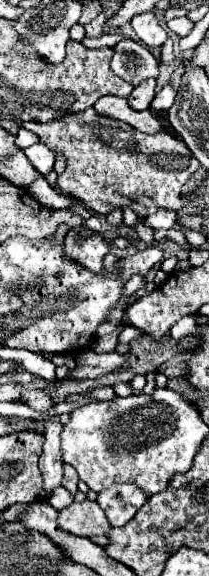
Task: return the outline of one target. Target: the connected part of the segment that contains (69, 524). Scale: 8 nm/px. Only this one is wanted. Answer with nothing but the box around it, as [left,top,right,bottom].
[59,501,107,537]

